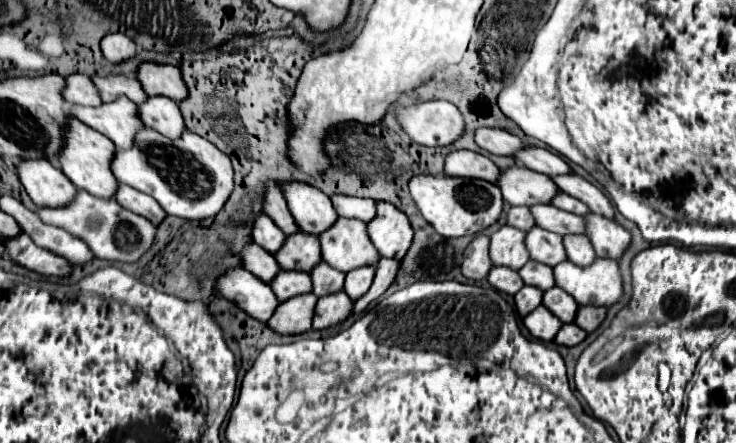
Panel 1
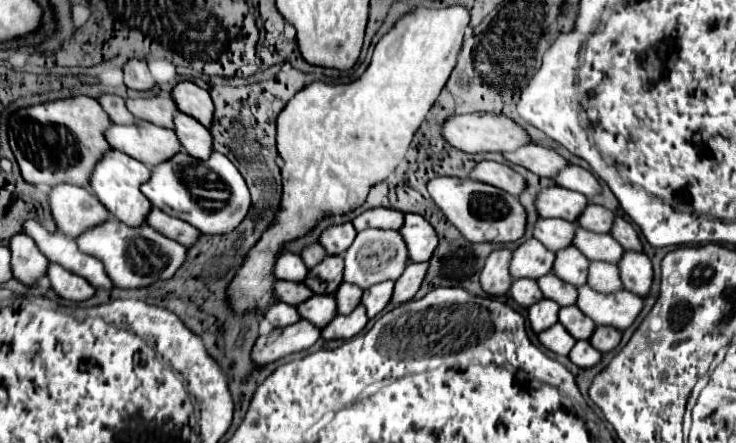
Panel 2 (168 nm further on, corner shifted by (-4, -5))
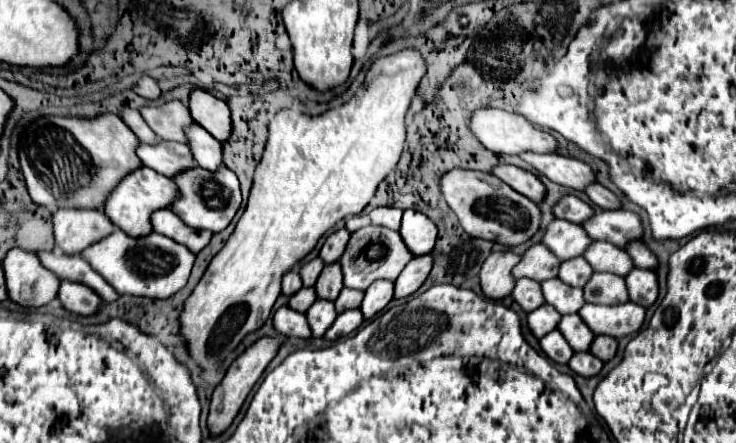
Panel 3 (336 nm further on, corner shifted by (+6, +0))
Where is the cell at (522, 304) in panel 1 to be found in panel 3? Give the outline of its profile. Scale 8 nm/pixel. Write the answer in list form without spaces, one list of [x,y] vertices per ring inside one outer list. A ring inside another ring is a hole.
[[[542,304],[540,308],[528,312],[528,328],[536,338],[542,338],[550,330],[554,330],[558,320],[560,320],[560,314],[556,314],[556,310],[552,310],[552,306],[548,304]]]

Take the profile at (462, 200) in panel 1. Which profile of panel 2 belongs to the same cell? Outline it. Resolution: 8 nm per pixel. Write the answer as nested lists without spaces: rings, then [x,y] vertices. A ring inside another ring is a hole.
[[[434,177],[428,183],[428,193],[434,203],[444,211],[448,221],[470,241],[492,241],[492,243],[510,243],[518,241],[526,231],[526,209],[518,197],[480,183],[476,179],[460,177]]]

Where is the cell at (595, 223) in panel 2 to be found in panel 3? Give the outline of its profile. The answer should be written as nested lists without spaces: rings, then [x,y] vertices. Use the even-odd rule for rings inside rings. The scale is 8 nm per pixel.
[[[596,210],[582,228],[592,240],[606,240],[618,248],[624,248],[630,240],[640,240],[642,224],[638,214],[626,210]]]

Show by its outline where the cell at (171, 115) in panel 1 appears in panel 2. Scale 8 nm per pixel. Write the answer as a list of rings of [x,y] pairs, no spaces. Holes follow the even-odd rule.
[[[180,113],[180,115],[176,115],[174,125],[176,125],[176,135],[188,155],[192,155],[194,159],[200,159],[200,161],[206,161],[212,155],[212,151],[214,151],[212,135],[194,117]]]

